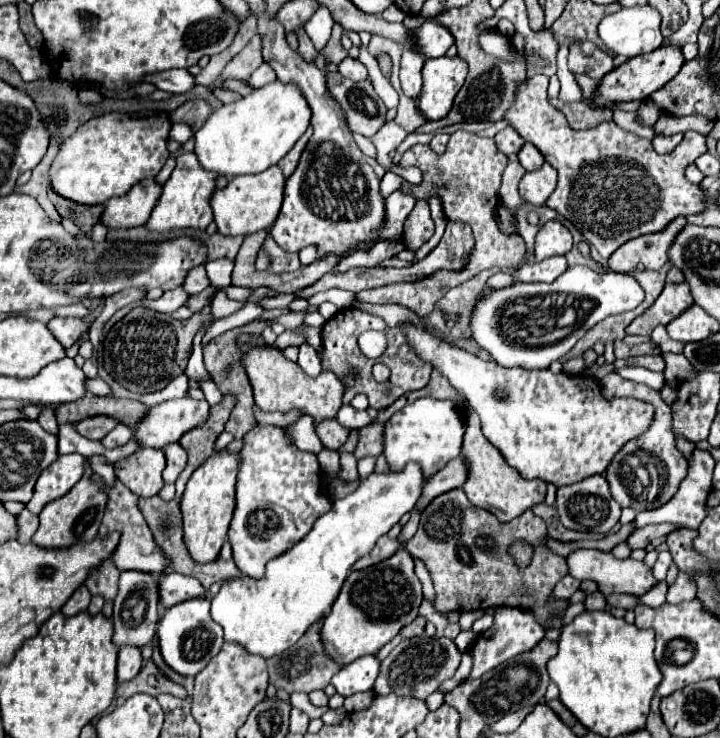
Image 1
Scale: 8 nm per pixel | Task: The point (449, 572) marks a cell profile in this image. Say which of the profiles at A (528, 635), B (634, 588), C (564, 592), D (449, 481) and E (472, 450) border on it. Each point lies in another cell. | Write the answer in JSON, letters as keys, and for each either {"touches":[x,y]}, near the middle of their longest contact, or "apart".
{"A":{"touches":[528,611]},"B":{"touches":[567,566]},"C":{"touches":[553,589]},"D":{"touches":[439,495]},"E":{"touches":[489,509]}}

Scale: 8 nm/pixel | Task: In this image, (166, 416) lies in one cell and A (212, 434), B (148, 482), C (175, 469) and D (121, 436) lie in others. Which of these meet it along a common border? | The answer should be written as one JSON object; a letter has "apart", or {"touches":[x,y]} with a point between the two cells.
{"A":{"touches":[196,426]},"B":{"touches":[151,447]},"C":{"touches":[168,444]},"D":{"touches":[130,429]}}

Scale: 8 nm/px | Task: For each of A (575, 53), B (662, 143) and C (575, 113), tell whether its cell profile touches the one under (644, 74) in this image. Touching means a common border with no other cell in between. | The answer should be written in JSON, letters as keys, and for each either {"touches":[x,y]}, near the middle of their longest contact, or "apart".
{"A":{"touches":[607,73]},"B":"apart","C":{"touches":[600,107]}}

